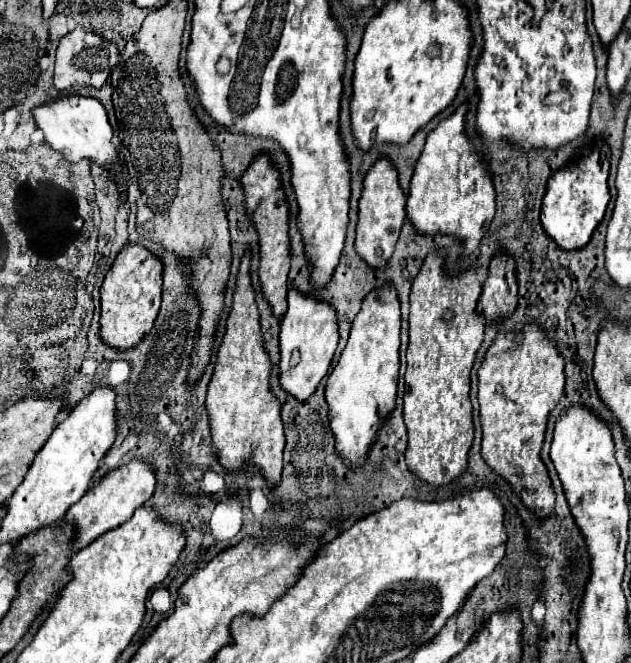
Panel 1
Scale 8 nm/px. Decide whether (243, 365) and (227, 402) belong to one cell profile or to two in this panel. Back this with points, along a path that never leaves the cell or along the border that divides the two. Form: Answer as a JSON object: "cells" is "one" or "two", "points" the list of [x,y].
{"cells":"one","points":[[239,386]]}

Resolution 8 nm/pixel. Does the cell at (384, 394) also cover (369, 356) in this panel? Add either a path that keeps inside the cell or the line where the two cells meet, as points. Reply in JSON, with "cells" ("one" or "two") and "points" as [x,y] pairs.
{"cells":"one","points":[[382,389]]}

